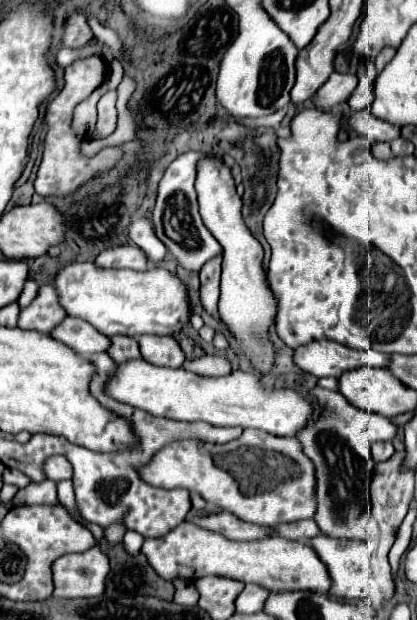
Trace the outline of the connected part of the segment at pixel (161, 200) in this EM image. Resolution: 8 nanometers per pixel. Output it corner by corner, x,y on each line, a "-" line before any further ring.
190,150
190,152
184,152
182,156
178,156
166,168
166,172
160,180
156,208
152,212
152,222
154,222
156,236
166,244
166,248
174,256
176,264
180,264
182,268
186,268
190,272
200,272
202,264
216,258
216,254
222,254
222,246
216,242
216,238
204,226
204,222
200,218
200,212
198,212
198,196
196,196
194,180
196,180
196,164
204,156
210,156
210,154

